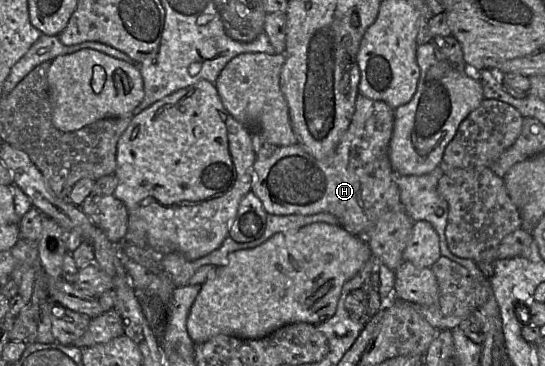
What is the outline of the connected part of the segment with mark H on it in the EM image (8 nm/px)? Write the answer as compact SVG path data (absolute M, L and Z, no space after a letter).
M359 93L356 97L355 112L352 116L351 122L347 130L342 135L334 152L326 158L317 159L307 153L298 143L289 146L277 147L273 154L265 159L257 159L253 164L253 181L251 191L261 200L264 209L268 214L275 215L288 215L288 214L301 214L312 215L316 213L326 212L333 214L338 224L346 229L349 233L358 236L362 239L368 237L368 231L373 227L379 218L390 211L402 210L403 205L401 203L400 190L395 181L395 172L392 168L389 158L389 144L393 133L395 118L395 109L389 106L382 100L374 100Z

